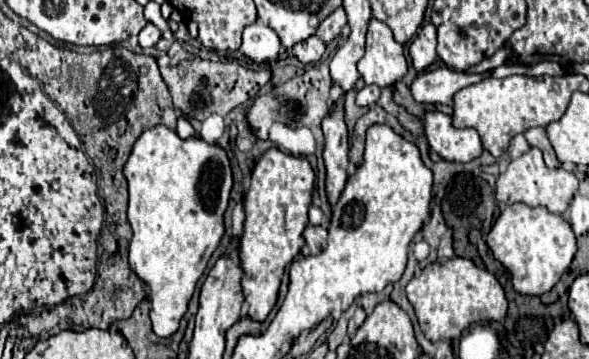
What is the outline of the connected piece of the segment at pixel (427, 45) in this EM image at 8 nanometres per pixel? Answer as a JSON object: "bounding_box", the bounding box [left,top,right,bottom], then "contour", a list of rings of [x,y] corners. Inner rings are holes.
{"bounding_box":[410,22,436,70],"contour":[[[432,22],[424,24],[418,36],[412,40],[410,58],[416,70],[422,70],[436,60],[436,26]]]}

